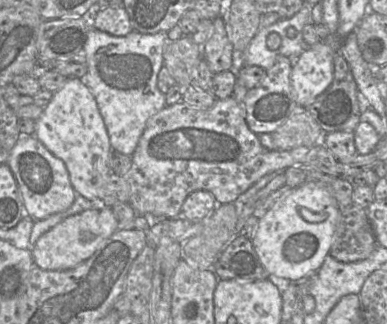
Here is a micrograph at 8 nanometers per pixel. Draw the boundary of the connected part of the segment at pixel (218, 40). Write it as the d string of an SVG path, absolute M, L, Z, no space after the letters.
M218 17L213 21L212 33L202 48L202 58L216 75L231 70L233 51L227 25L221 17Z

